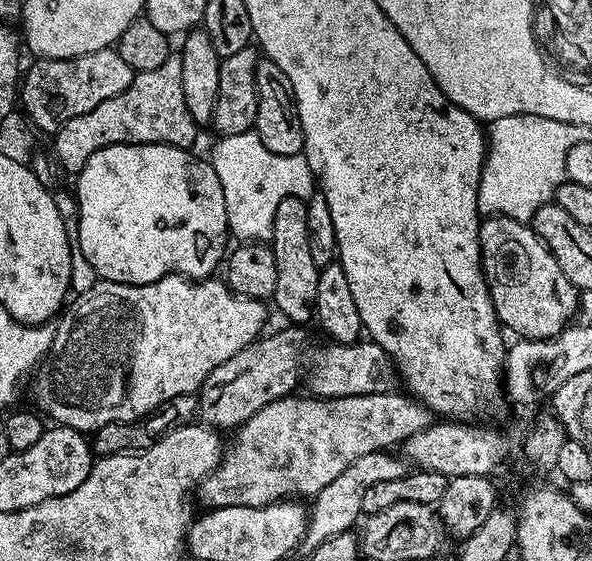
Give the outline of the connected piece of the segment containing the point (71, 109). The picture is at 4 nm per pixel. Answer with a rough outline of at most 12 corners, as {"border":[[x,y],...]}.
{"border":[[114,47],[38,59],[20,105],[47,135],[133,83]]}

